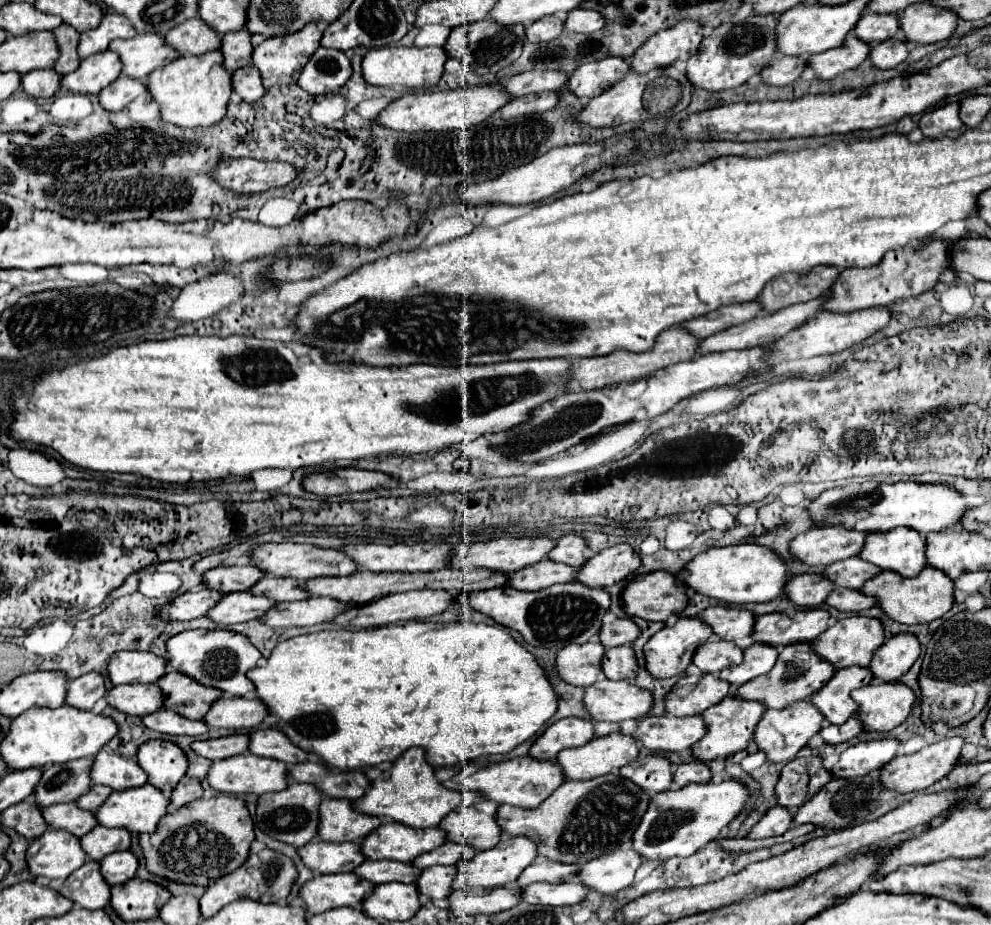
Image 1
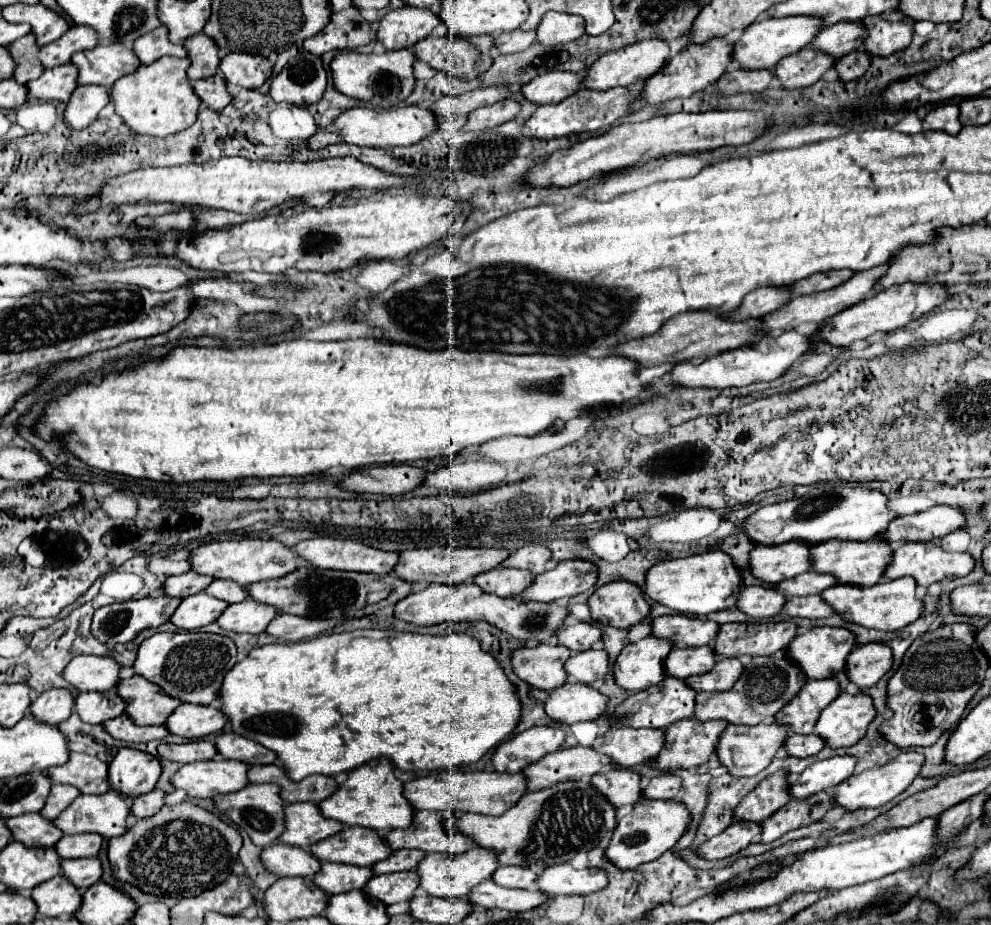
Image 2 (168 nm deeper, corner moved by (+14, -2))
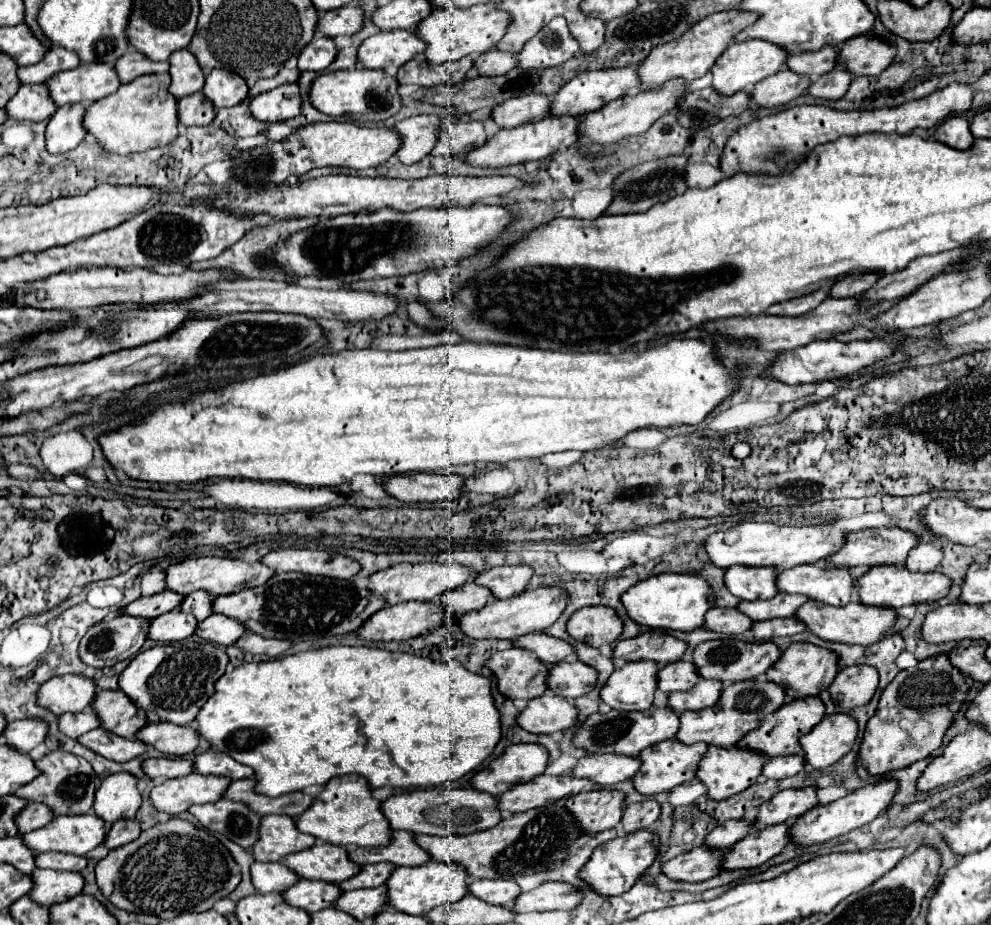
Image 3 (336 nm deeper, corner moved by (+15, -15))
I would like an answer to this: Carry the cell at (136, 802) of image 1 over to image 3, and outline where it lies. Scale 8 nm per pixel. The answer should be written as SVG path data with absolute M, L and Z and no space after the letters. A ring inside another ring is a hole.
M94 814L56 816L48 826L22 834L24 844L34 852L70 852L86 856L104 842L106 822Z

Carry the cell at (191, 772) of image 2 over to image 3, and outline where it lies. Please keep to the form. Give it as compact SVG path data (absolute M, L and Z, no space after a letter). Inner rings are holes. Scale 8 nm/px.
M192 772L184 778L166 780L164 784L154 786L150 792L150 800L156 806L156 810L174 816L188 810L192 804L206 804L224 798L228 784L230 782L222 776L218 778Z

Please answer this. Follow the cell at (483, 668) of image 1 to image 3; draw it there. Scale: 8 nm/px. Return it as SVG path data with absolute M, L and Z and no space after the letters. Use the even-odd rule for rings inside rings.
M328 646L322 650L312 652L298 652L292 656L282 656L268 662L252 662L242 664L234 668L232 672L226 672L216 682L214 696L202 706L202 710L196 716L198 732L202 738L210 740L212 746L240 764L246 764L254 768L256 772L256 792L266 796L284 796L298 790L304 790L312 784L328 784L332 776L344 776L344 774L360 774L368 780L372 788L392 786L392 788L432 788L442 786L444 782L458 780L466 776L468 772L474 772L486 758L492 756L496 744L502 738L502 726L500 726L500 714L494 706L492 698L492 686L490 678L466 670L460 662L436 662L430 658L406 654L406 652L388 652L380 648L368 648L368 646Z

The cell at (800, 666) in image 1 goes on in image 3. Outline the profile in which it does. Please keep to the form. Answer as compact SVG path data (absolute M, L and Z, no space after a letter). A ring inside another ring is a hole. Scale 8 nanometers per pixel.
M768 678L728 684L724 688L720 700L712 708L702 708L700 712L682 712L680 714L680 730L678 730L676 738L684 744L706 742L706 744L730 748L730 746L738 744L740 736L746 736L746 732L756 730L764 716L778 712L778 708L784 706L784 702L786 702L786 688Z

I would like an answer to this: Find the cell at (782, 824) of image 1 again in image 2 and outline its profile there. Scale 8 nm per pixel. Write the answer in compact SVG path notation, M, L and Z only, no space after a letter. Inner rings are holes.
M731 823L721 835L711 837L697 849L697 857L701 859L725 859L735 855L737 851L745 849L753 835L757 835L759 825L757 823Z

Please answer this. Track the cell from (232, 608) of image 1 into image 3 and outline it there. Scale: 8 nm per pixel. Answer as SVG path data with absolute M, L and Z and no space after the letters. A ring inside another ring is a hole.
M176 608L176 610L152 620L148 638L156 640L156 642L164 642L164 644L184 640L196 632L196 624L198 624L198 620L192 614L184 614Z

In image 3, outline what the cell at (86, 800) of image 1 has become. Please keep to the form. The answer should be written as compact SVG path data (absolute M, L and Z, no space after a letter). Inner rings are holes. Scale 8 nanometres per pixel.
M30 802L22 812L20 816L16 818L16 824L18 824L18 830L20 834L24 832L32 832L36 828L44 828L44 824L52 822L52 810L46 806L46 804L36 804L36 802Z

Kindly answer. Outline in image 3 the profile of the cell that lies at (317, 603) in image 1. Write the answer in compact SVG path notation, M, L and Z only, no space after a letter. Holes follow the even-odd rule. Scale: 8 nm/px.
M212 614L206 620L198 622L196 634L204 640L230 646L236 644L236 640L240 640L240 636L244 634L244 626L236 624L236 620L228 620L228 616Z

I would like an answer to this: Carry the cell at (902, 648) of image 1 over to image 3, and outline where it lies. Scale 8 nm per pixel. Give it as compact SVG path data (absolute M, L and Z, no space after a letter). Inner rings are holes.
M868 664L842 668L830 686L830 694L840 710L852 710L870 702L878 688L878 672Z

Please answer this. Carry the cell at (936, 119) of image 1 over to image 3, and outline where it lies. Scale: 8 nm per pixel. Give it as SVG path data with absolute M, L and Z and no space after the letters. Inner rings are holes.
M958 114L950 116L942 124L938 124L932 138L950 148L956 148L956 150L968 150L974 142L974 138L970 134L970 122Z

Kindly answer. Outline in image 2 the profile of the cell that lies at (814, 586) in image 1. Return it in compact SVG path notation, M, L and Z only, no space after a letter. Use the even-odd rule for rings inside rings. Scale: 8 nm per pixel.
M743 587L737 597L737 609L753 619L767 619L775 617L777 611L781 611L781 603L787 599L781 599L781 595L773 595L769 587Z

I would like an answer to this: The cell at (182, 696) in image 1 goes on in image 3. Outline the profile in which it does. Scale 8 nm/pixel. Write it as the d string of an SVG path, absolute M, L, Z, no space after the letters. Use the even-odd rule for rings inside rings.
M98 690L92 708L102 722L102 728L122 738L134 738L136 732L148 724L144 712L140 712L120 690Z

